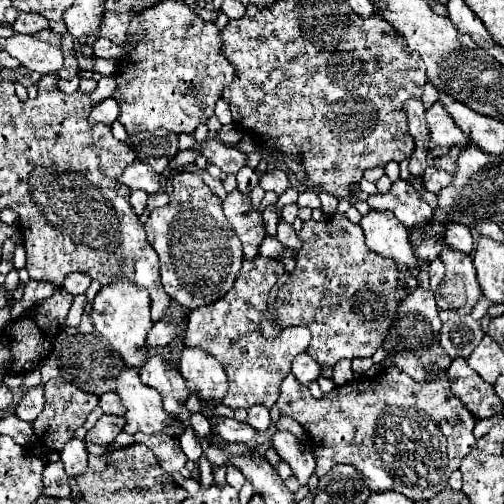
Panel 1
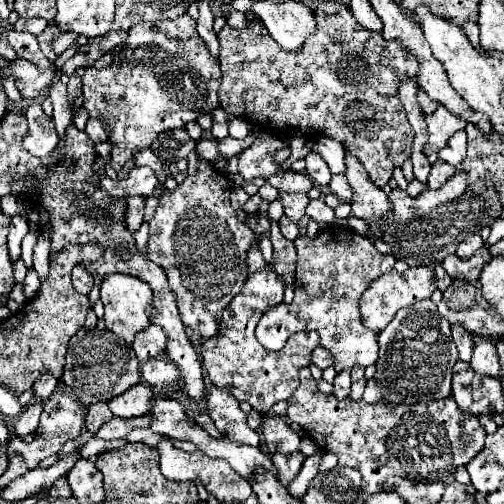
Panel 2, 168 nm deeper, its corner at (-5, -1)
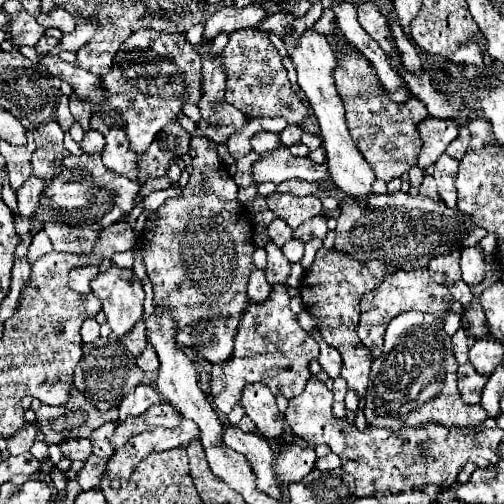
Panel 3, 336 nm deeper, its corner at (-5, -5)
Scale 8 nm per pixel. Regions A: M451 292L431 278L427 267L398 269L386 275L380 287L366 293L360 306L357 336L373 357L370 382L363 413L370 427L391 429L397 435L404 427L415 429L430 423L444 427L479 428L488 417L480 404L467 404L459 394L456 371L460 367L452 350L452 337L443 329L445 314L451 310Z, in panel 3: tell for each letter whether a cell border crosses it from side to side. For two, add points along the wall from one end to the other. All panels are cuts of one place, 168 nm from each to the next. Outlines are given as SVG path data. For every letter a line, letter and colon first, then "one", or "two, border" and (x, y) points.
A: two, border (441, 322), (433, 314), (418, 310), (397, 314), (387, 324), (382, 352), (374, 359)

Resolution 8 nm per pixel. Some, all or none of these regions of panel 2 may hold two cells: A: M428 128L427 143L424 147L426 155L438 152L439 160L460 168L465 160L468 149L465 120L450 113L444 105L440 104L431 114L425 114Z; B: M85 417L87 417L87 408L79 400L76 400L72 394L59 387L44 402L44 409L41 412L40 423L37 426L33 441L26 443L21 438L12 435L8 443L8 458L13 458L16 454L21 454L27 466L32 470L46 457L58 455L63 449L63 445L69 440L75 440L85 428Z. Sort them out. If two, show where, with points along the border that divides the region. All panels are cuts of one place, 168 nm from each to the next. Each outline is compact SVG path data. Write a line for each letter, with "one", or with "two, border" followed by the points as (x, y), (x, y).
A: two, border (463, 130), (455, 132), (438, 152)
B: one

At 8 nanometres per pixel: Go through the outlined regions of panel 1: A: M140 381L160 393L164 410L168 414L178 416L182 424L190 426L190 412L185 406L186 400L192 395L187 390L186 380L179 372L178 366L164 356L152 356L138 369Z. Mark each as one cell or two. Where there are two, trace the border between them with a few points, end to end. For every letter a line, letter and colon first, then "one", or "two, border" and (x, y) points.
A: one

